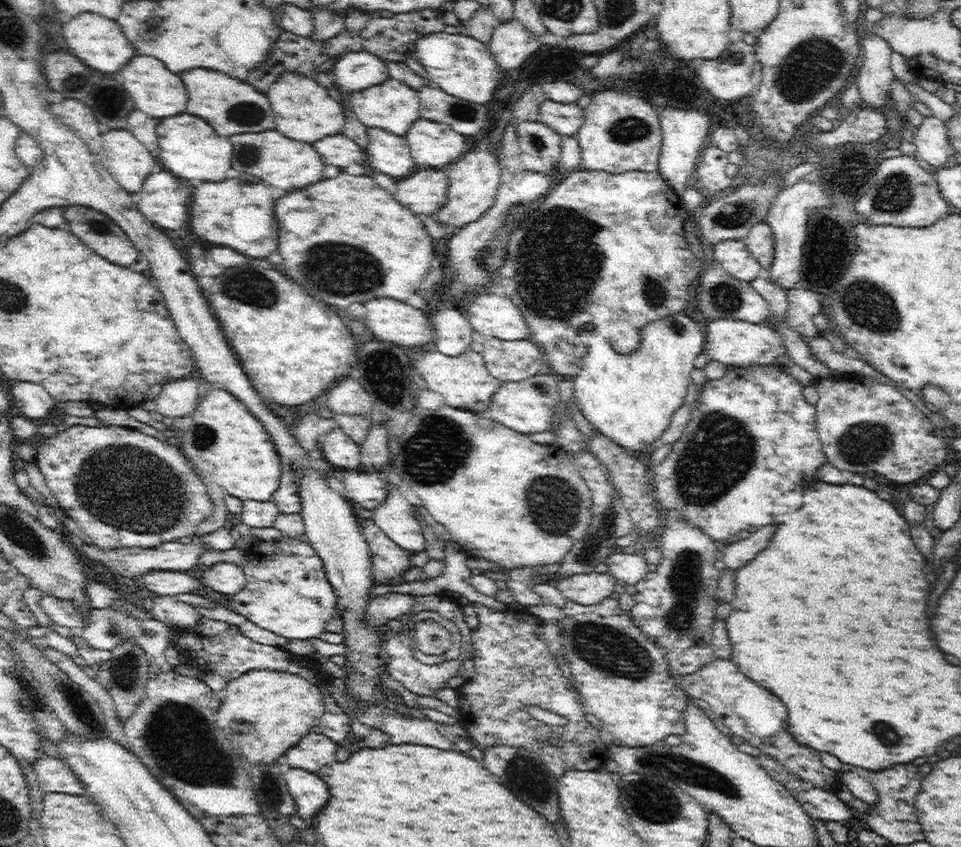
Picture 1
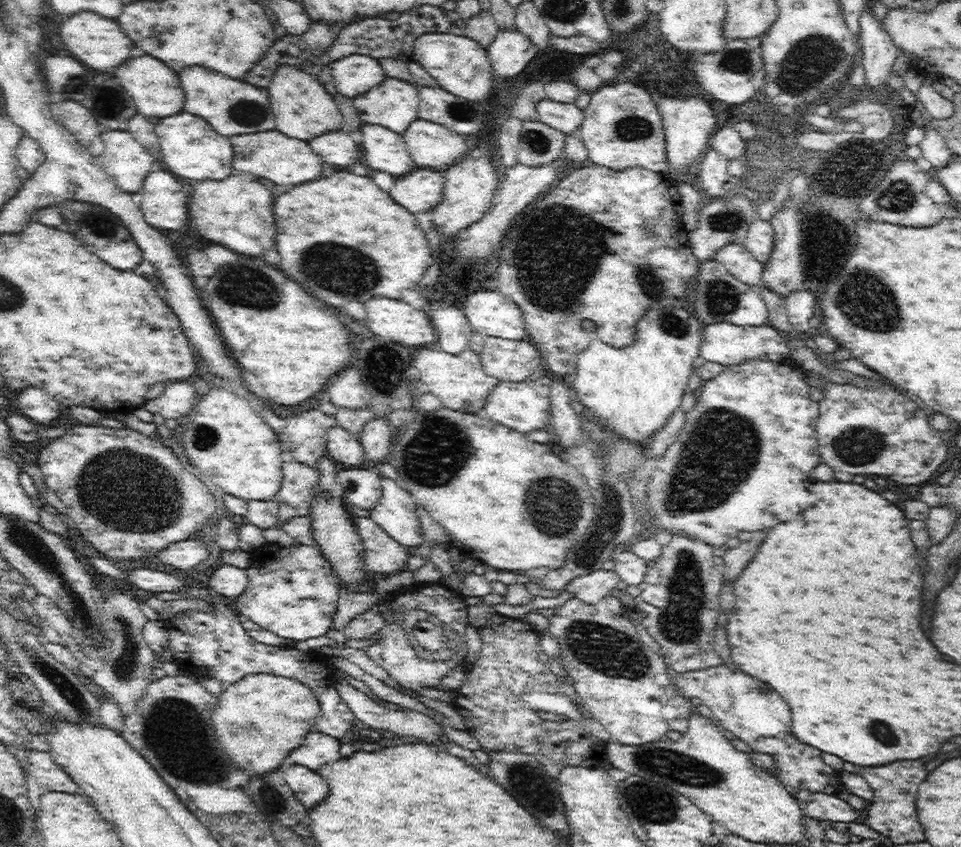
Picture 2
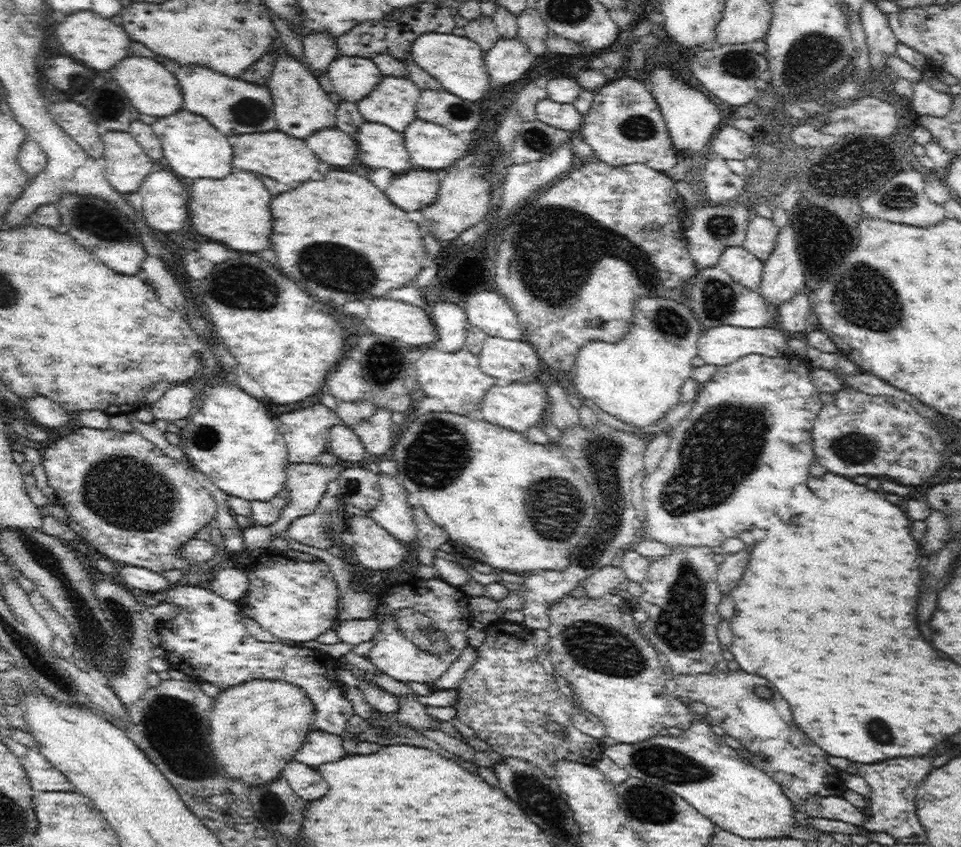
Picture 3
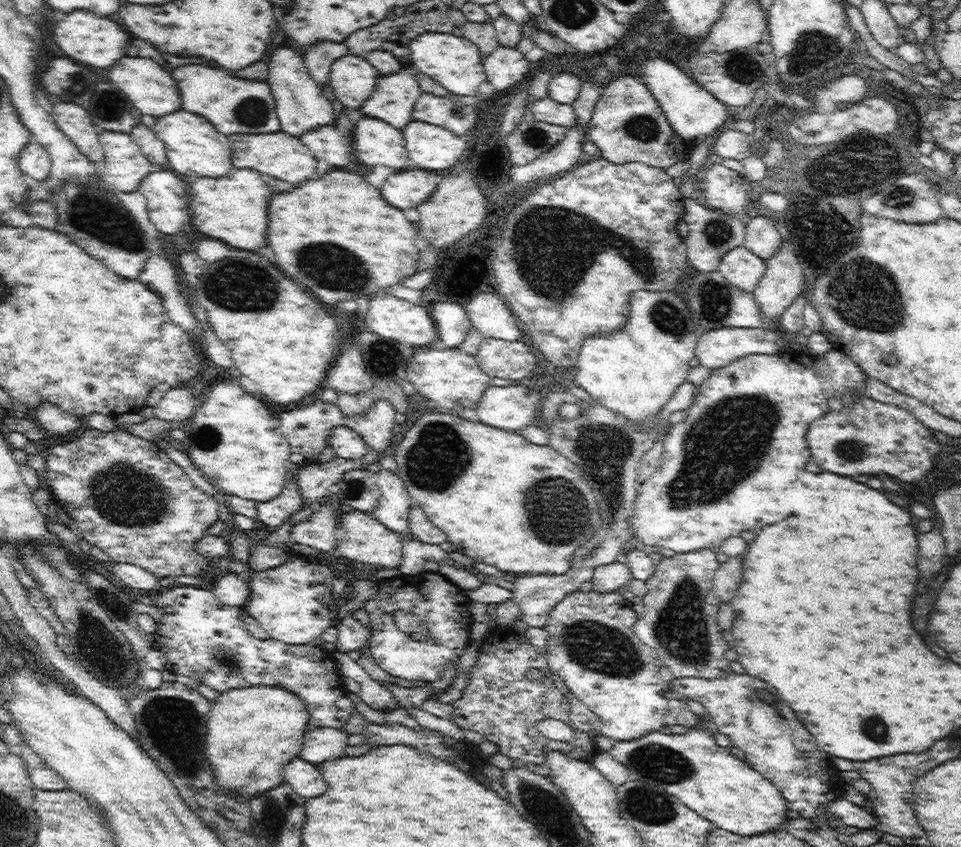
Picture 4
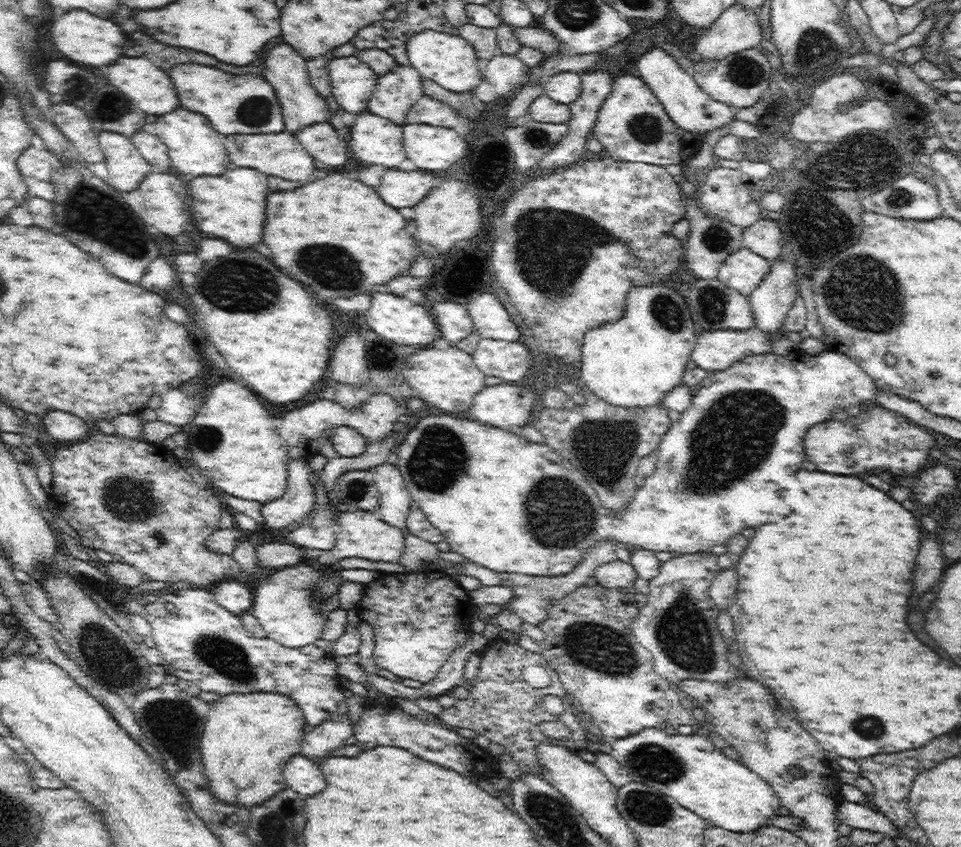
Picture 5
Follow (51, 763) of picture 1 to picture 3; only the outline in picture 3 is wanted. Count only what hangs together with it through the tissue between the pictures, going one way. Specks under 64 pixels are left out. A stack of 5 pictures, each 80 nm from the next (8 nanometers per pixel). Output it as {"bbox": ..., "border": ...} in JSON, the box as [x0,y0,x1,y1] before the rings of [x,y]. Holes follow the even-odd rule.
{"bbox":[21,747,73,791],"border":[[[26,747],[21,762],[31,780],[31,788],[34,791],[73,790],[67,776],[53,764],[50,764],[38,747]]]}

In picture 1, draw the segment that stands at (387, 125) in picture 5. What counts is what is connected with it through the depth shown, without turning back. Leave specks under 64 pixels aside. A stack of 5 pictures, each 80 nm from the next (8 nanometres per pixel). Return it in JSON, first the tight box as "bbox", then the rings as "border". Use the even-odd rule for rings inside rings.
{"bbox":[366,128,417,178],"border":[[[369,128],[367,137],[366,156],[376,170],[400,178],[417,168],[405,137],[376,128]]]}

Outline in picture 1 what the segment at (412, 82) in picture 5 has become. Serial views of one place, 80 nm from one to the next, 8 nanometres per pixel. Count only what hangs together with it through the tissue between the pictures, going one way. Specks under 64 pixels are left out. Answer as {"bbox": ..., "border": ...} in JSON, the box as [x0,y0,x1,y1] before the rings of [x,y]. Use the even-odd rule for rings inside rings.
{"bbox":[350,77,421,136],"border":[[[390,77],[382,84],[352,92],[350,107],[358,120],[368,128],[384,129],[392,134],[405,136],[408,129],[421,117],[419,91],[406,86],[403,82]]]}

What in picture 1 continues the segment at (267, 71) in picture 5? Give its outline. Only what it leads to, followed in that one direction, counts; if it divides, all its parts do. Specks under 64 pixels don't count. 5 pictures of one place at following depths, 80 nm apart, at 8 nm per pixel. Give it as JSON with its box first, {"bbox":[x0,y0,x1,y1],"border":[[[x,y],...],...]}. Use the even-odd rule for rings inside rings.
{"bbox":[266,72,345,144],"border":[[[283,72],[266,93],[273,113],[275,129],[295,141],[314,144],[321,138],[341,132],[345,123],[343,106],[332,98],[325,87],[321,87],[313,76]]]}

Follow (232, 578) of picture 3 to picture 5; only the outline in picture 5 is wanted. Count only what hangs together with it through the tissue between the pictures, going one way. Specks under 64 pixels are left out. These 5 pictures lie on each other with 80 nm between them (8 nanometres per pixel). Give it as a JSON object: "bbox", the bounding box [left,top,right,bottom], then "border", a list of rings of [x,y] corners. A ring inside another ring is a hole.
{"bbox":[212,579,253,614],"border":[[[238,579],[226,580],[212,586],[215,601],[226,610],[234,614],[246,614],[250,612],[253,602],[253,592],[245,582]]]}

